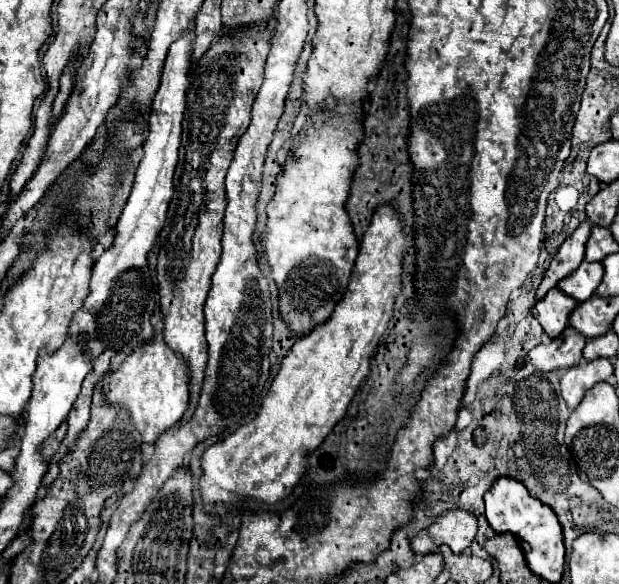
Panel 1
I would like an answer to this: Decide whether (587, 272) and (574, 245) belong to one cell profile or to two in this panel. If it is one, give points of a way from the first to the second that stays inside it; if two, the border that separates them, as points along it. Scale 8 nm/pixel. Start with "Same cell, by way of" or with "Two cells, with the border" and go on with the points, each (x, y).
Two cells, with the border (557, 287), (562, 279), (572, 275), (580, 267), (582, 261), (585, 260)

